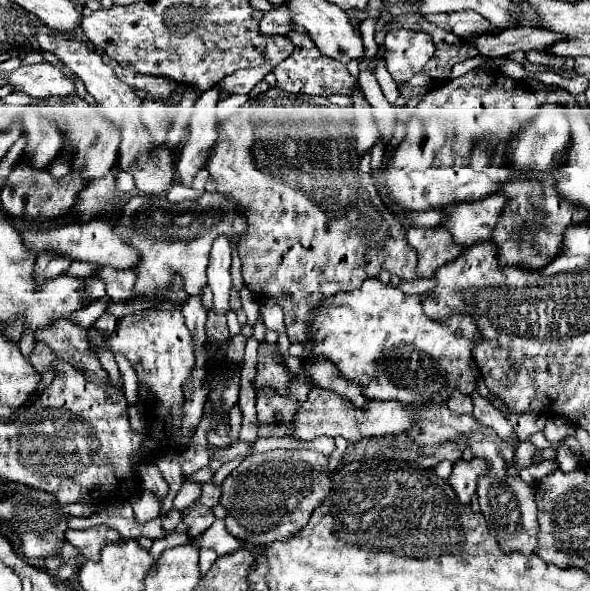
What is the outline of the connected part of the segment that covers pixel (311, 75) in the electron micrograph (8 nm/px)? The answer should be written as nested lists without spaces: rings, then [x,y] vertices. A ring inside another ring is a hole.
[[[292,32],[288,36],[296,44],[296,48],[274,70],[276,80],[278,80],[278,88],[282,88],[286,92],[294,92],[294,94],[320,94],[320,96],[330,96],[330,94],[348,96],[348,94],[354,92],[354,88],[352,88],[354,80],[352,80],[352,76],[350,76],[350,72],[346,70],[344,64],[338,64],[336,60],[330,60],[324,54],[320,54],[318,46],[312,42],[312,38],[308,34]]]

